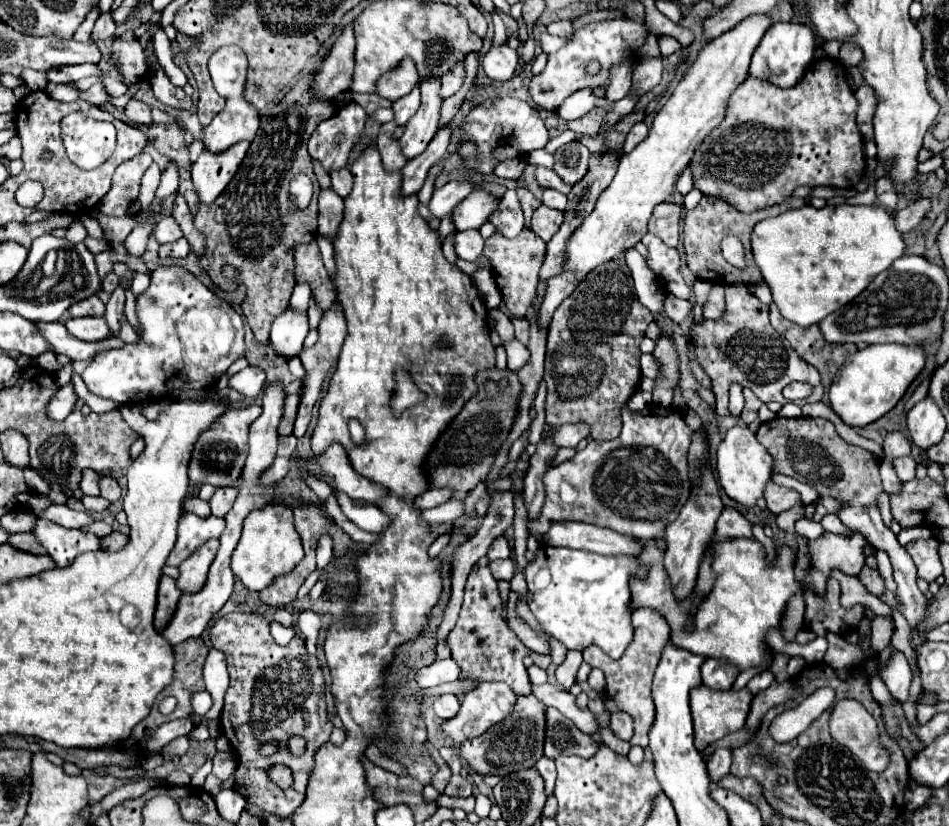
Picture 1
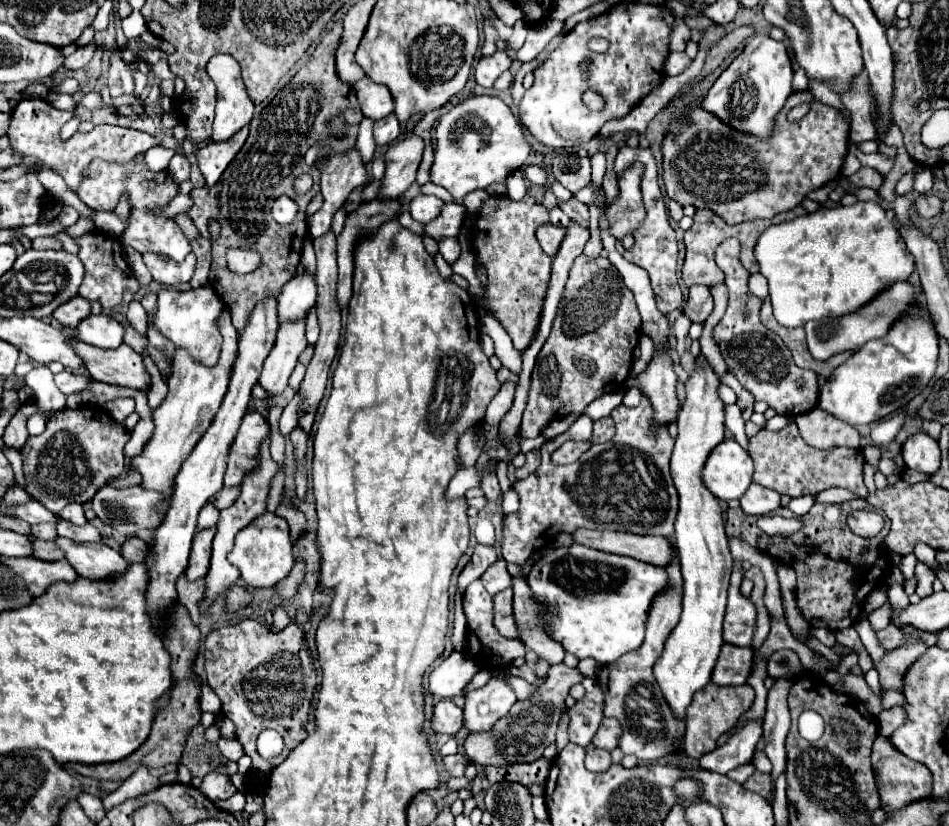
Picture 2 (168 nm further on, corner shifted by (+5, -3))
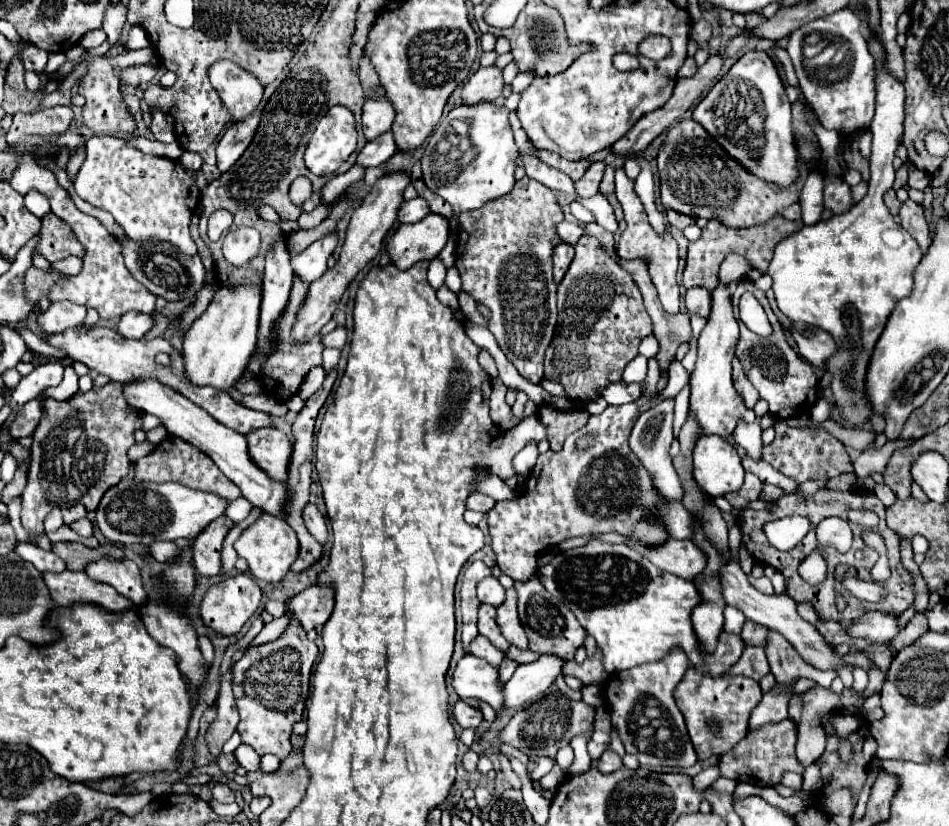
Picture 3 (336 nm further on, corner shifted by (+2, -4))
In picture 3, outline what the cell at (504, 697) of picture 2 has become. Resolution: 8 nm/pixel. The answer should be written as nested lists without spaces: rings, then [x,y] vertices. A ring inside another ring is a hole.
[[[540,655],[536,661],[526,663],[526,665],[518,665],[512,679],[504,685],[504,695],[506,695],[506,707],[524,707],[532,701],[536,701],[538,697],[542,697],[552,683],[556,681],[558,675],[562,675],[562,669],[566,665],[566,659],[562,657],[554,657],[554,655]]]

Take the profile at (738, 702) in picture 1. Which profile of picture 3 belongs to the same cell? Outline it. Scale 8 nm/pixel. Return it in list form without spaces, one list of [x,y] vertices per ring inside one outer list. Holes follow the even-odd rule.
[[[688,669],[684,679],[674,689],[674,699],[684,715],[688,735],[694,743],[698,757],[710,759],[712,755],[720,757],[746,737],[750,713],[760,703],[762,691],[756,681],[742,675],[722,675],[712,679],[696,673],[696,669]]]

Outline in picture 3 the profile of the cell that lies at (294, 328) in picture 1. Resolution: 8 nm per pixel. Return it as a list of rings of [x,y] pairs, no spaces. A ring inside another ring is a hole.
[[[332,231],[326,237],[312,243],[304,253],[292,257],[296,277],[300,277],[306,283],[320,279],[328,269],[328,257],[334,253],[336,245],[338,245],[338,231]]]

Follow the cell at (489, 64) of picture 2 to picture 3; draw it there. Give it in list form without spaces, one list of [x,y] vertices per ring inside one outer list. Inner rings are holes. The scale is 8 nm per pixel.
[[[480,67],[470,79],[464,83],[462,89],[462,105],[478,105],[482,101],[494,103],[502,95],[502,71],[498,67]]]

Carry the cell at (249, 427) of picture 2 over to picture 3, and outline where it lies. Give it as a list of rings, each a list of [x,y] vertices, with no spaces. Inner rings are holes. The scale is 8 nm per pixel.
[[[258,429],[256,433],[248,433],[246,439],[248,439],[248,451],[250,451],[252,461],[260,469],[264,469],[272,479],[286,481],[290,459],[292,459],[292,441],[280,429]]]

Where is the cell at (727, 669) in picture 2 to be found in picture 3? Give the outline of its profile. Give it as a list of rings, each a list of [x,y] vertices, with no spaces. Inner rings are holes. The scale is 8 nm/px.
[[[746,647],[740,661],[728,671],[728,675],[744,675],[754,681],[760,681],[764,675],[770,673],[770,665],[764,653],[764,647]]]

